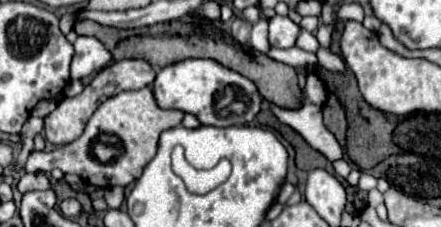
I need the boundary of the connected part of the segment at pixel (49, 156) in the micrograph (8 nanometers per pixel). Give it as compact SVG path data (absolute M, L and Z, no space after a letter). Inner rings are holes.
M150 86L142 90L132 92L120 92L106 102L98 106L98 110L92 114L92 118L86 124L84 134L64 146L58 146L52 152L34 152L28 156L26 172L52 172L54 168L60 168L66 174L78 174L86 184L92 184L96 188L110 188L110 186L128 186L142 174L144 166L154 158L158 148L158 136L160 132L180 126L184 118L184 112L180 110L160 110ZM114 134L112 146L116 148L116 158L110 162L100 162L94 158L92 146L100 142L100 136Z

